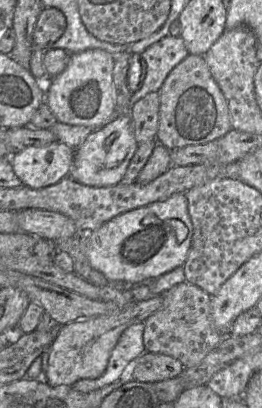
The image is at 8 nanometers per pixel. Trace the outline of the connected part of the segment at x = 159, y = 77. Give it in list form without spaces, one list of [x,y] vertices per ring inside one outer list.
[[[168,35],[148,47],[141,56],[147,64],[143,86],[132,93],[131,106],[151,92],[159,92],[170,72],[180,64],[189,52],[182,37]]]

